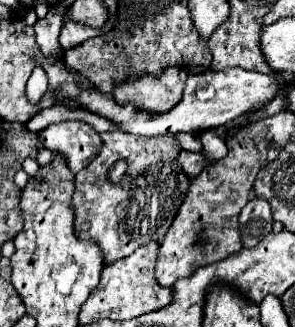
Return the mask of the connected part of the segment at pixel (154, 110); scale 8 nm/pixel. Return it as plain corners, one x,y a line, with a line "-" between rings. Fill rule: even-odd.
169,67
161,77
141,77
127,79
121,87
113,91
117,103
133,103
137,111
149,115
161,115
177,107
183,97
187,83
187,71
183,67

